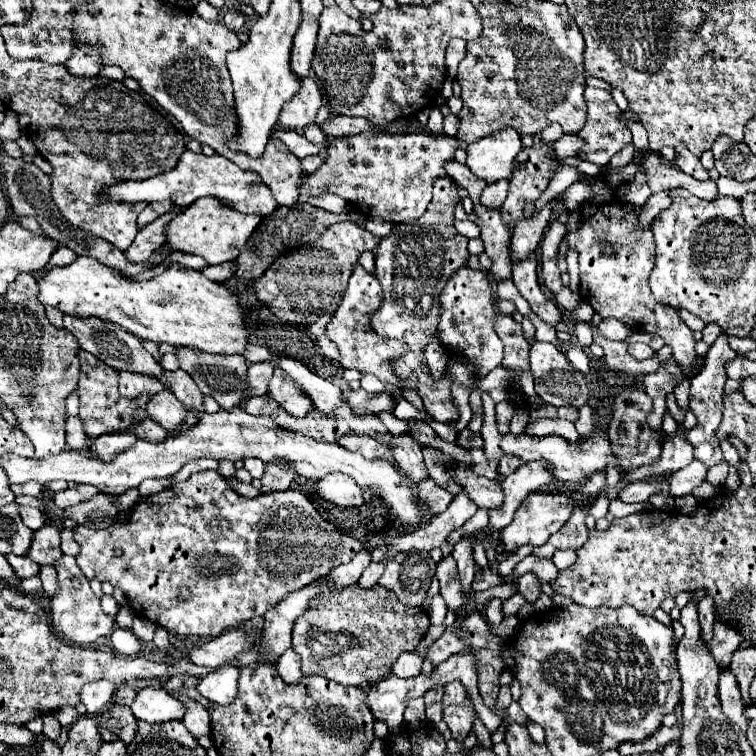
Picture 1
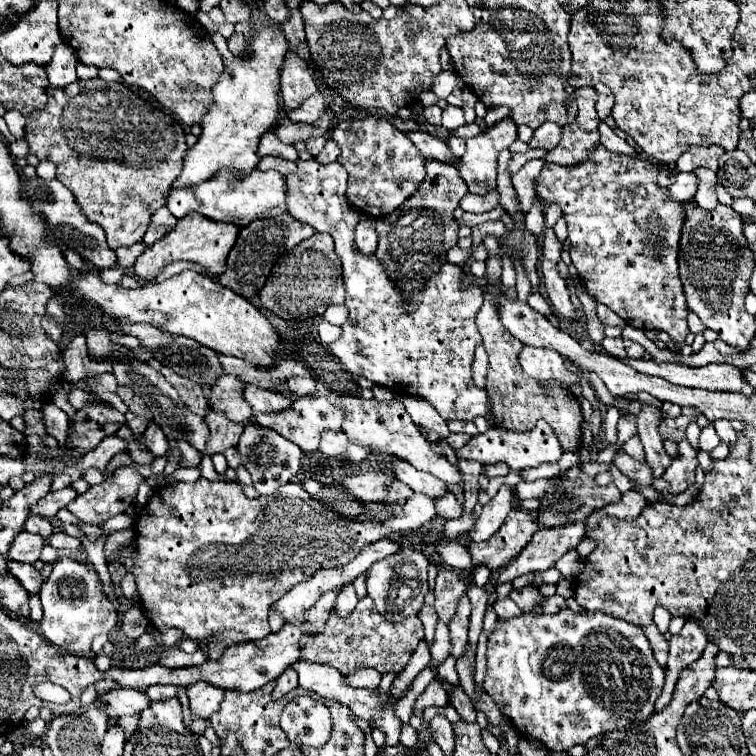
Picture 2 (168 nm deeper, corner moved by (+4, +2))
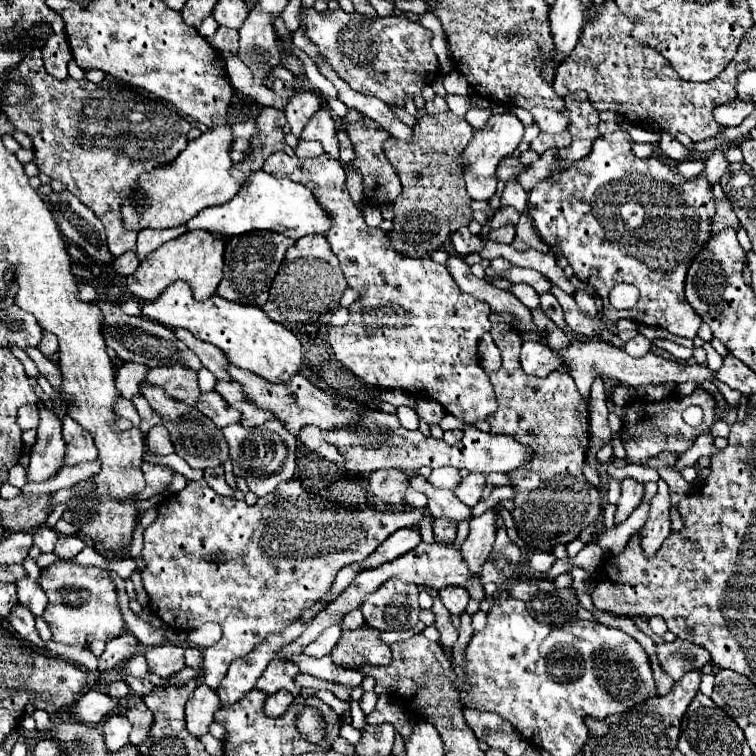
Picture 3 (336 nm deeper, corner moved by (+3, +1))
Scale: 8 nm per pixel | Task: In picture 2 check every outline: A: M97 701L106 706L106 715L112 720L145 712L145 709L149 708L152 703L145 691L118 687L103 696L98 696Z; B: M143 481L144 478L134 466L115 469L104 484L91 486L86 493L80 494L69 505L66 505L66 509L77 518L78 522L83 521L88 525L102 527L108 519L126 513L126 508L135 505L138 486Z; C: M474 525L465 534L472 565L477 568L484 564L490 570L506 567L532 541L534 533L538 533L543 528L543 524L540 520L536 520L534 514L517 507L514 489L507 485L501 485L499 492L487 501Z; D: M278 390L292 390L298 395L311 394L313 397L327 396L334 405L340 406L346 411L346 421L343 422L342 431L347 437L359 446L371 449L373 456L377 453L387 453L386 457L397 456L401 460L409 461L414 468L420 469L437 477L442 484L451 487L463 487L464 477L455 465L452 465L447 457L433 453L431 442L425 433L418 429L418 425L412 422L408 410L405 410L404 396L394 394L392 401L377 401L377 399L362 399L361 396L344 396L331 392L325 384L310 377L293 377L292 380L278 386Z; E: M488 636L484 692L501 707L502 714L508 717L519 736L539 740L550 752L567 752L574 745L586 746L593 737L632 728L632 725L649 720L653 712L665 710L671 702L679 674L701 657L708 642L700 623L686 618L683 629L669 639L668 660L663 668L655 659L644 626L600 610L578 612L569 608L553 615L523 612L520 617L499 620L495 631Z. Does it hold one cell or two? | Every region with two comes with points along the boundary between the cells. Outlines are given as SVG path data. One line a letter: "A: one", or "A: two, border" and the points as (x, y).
A: one
B: one
C: two, border (516, 507), (508, 513), (504, 522), (488, 538), (479, 541), (467, 541)
D: one
E: two, border (666, 668), (664, 685), (654, 702), (654, 711)

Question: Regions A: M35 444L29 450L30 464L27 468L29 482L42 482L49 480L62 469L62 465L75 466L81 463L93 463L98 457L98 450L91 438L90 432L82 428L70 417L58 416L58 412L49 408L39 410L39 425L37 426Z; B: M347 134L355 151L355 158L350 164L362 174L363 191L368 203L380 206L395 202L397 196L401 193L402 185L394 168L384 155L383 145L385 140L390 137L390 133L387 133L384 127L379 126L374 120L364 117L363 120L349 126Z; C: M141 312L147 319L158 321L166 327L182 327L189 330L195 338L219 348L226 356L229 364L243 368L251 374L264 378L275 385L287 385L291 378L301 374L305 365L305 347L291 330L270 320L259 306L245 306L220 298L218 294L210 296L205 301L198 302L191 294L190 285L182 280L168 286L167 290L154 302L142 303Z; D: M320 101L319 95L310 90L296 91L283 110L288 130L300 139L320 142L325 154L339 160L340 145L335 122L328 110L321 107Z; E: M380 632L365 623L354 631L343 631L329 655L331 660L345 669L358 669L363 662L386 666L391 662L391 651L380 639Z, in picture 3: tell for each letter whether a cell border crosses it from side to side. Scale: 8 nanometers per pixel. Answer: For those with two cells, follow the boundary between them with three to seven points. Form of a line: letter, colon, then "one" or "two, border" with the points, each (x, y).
A: two, border (62, 419), (61, 434), (65, 441), (65, 451), (62, 458), (63, 464)
B: one
C: one
D: two, border (320, 106), (303, 127), (300, 135), (301, 138)
E: one

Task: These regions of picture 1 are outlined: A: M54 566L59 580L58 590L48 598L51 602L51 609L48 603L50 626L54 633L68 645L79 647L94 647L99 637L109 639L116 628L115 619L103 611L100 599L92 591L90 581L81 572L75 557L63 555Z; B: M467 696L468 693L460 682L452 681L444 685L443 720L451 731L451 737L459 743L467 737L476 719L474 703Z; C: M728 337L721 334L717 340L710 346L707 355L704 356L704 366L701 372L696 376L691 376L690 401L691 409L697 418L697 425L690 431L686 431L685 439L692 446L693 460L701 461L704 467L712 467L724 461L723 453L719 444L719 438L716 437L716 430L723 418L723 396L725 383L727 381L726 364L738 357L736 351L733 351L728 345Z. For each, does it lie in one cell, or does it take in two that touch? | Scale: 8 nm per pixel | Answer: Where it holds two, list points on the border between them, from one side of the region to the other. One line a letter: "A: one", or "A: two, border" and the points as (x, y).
A: one
B: two, border (467, 697), (464, 703), (459, 705), (449, 704), (444, 707)
C: one

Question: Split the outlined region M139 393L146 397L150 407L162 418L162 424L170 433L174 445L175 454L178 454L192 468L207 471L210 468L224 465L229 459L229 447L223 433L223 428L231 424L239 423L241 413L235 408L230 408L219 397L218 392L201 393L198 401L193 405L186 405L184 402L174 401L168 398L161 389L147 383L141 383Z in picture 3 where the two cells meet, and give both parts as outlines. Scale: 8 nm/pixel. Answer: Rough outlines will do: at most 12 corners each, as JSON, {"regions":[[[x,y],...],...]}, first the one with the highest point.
{"regions":[[[141,383],[175,454],[192,468],[224,465],[223,429],[193,405]],[[215,390],[201,393],[193,406],[221,429],[239,423],[230,408]]]}

